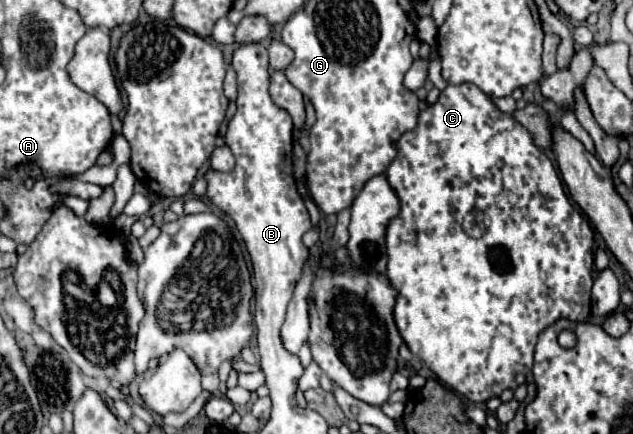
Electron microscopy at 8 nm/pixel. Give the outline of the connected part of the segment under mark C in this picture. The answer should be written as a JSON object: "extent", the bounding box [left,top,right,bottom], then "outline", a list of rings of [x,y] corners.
{"extent":[387,83,595,403],"outline":[[[473,83],[447,85],[439,95],[437,103],[427,107],[419,115],[419,125],[407,131],[397,143],[397,157],[387,169],[387,179],[401,199],[401,213],[387,227],[387,277],[391,285],[399,291],[395,303],[395,323],[401,337],[413,355],[419,355],[427,367],[439,377],[441,383],[451,387],[469,403],[487,403],[491,397],[499,397],[505,389],[517,389],[527,381],[533,369],[533,347],[541,329],[549,327],[557,319],[569,319],[575,323],[585,323],[591,319],[591,287],[593,287],[593,241],[595,233],[589,219],[577,211],[567,199],[559,175],[549,161],[549,157],[533,145],[529,131],[519,125],[511,115],[499,111],[493,101]]]}

